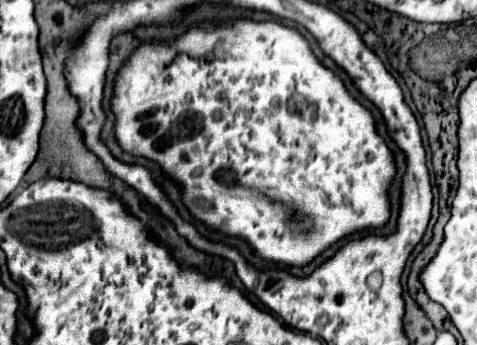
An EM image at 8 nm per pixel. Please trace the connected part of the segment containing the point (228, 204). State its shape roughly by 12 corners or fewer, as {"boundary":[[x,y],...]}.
{"boundary":[[278,22],[116,78],[126,152],[306,266],[390,218],[370,110]]}

